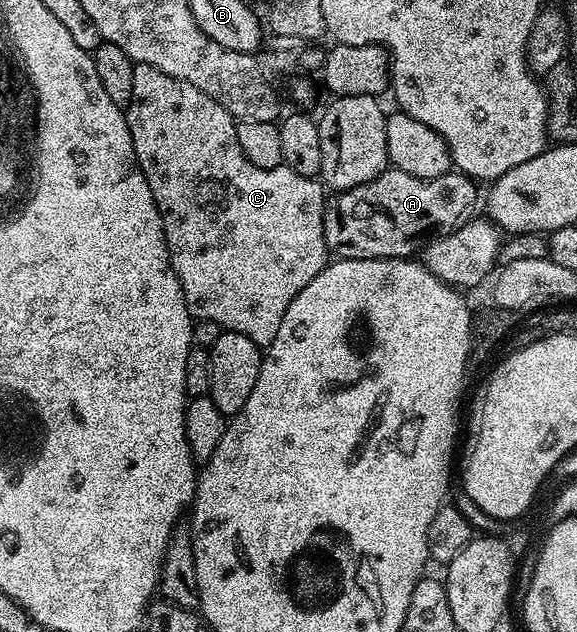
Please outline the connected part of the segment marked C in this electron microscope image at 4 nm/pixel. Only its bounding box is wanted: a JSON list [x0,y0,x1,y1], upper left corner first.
[124,63,331,346]

